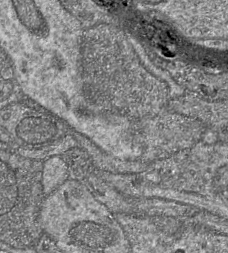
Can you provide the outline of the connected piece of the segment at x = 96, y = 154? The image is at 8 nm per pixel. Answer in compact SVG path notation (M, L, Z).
M72 131L77 140L77 147L87 152L91 158L91 165L94 170L107 171L113 174L138 174L146 170L148 164L140 160L120 160L114 158L84 135Z

